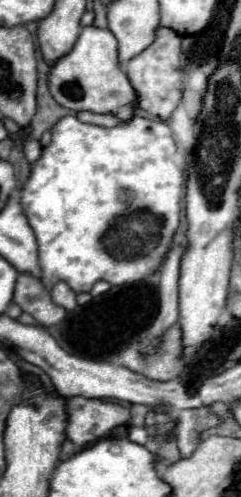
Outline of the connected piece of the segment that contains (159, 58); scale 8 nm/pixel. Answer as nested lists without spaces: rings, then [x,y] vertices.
[[[160,27],[156,31],[156,41],[144,49],[140,55],[128,61],[126,73],[132,81],[132,87],[140,95],[140,109],[148,115],[168,119],[172,111],[176,109],[180,97],[182,97],[182,67],[180,67],[180,55],[182,55],[182,37],[176,31],[170,31],[166,27]]]

